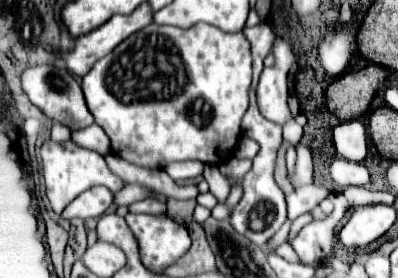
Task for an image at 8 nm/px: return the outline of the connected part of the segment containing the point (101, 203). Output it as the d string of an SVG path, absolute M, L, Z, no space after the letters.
M95 186L89 188L87 192L79 194L65 210L63 210L63 218L65 220L73 220L73 218L97 218L101 214L105 214L105 210L113 204L113 194L103 188L103 186Z

